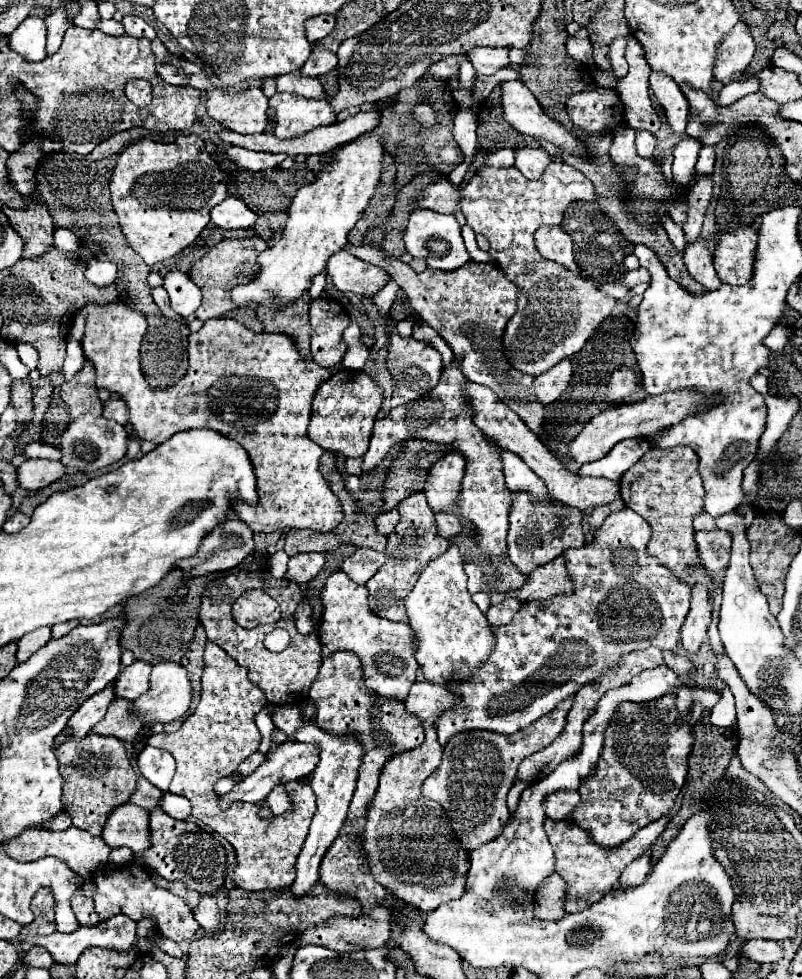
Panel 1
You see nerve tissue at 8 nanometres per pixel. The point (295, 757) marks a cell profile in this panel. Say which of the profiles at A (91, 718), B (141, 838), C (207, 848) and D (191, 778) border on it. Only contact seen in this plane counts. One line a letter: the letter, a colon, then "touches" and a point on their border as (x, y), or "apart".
A: apart
B: apart
C: apart
D: touches (233, 802)

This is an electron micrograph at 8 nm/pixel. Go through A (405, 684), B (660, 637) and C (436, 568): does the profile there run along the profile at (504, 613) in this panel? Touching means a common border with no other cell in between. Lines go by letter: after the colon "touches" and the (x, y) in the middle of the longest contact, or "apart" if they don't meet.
A: apart
B: touches (512, 617)
C: touches (488, 620)

